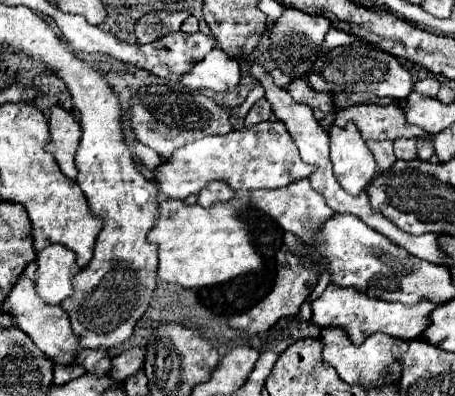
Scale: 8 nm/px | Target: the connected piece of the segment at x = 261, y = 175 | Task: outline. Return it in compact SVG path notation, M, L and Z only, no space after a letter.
M263 121L249 129L231 131L221 137L209 135L205 139L187 143L155 171L155 181L165 197L185 199L191 193L199 193L213 181L229 183L233 191L251 191L285 187L289 183L307 179L313 171L315 165L301 161L297 145L293 143L285 125L281 121Z

